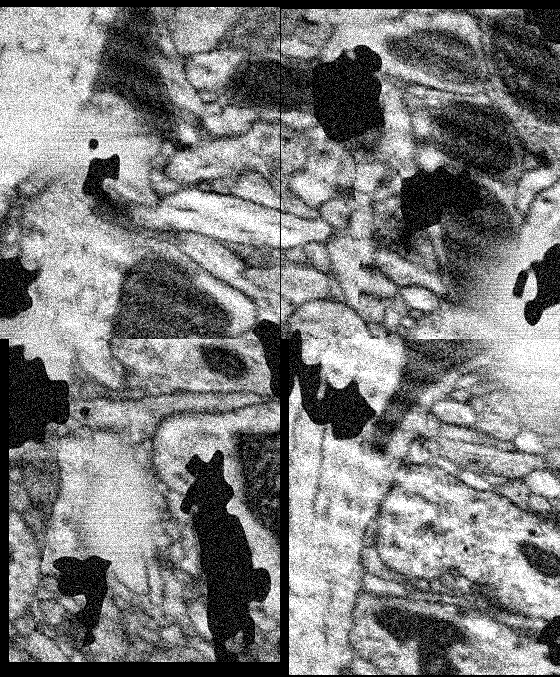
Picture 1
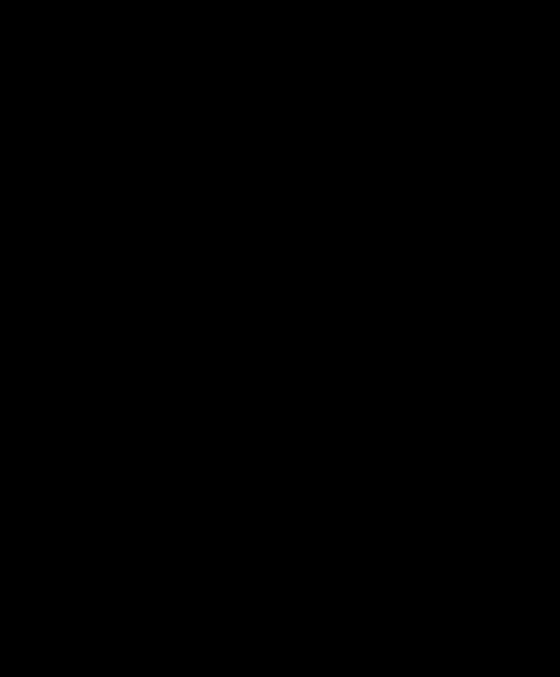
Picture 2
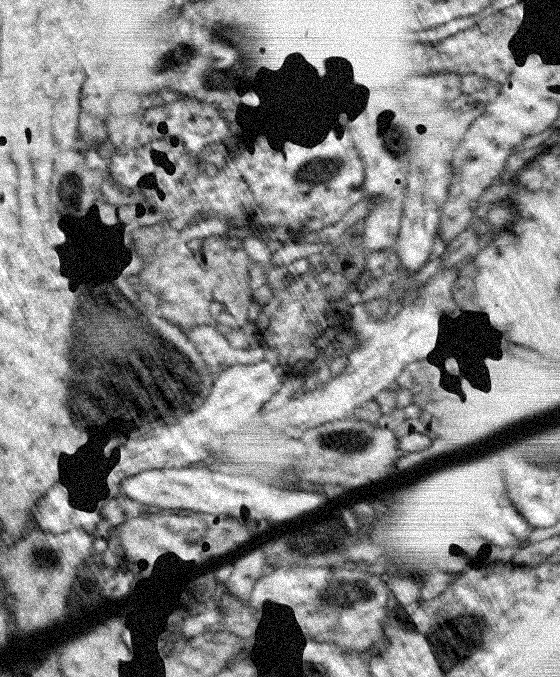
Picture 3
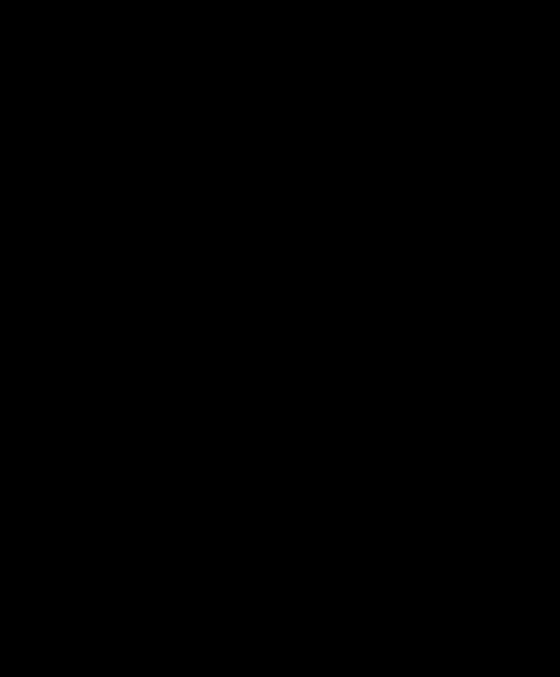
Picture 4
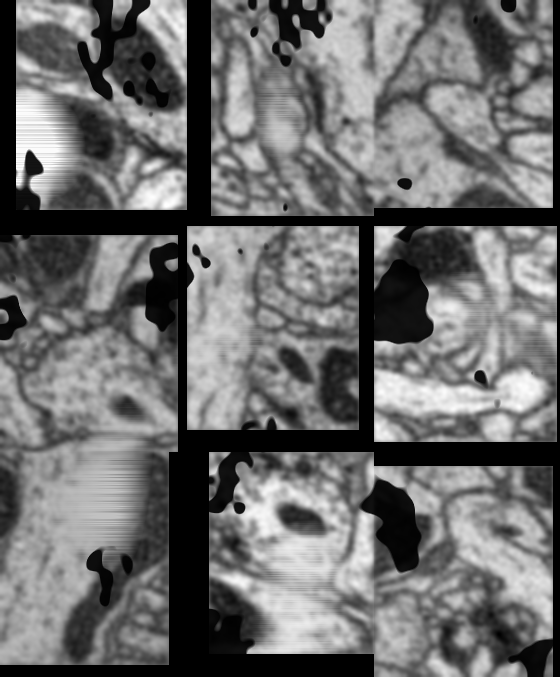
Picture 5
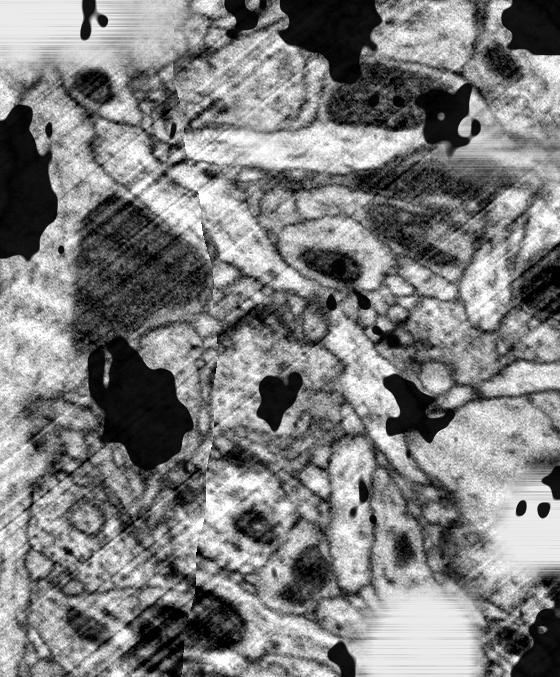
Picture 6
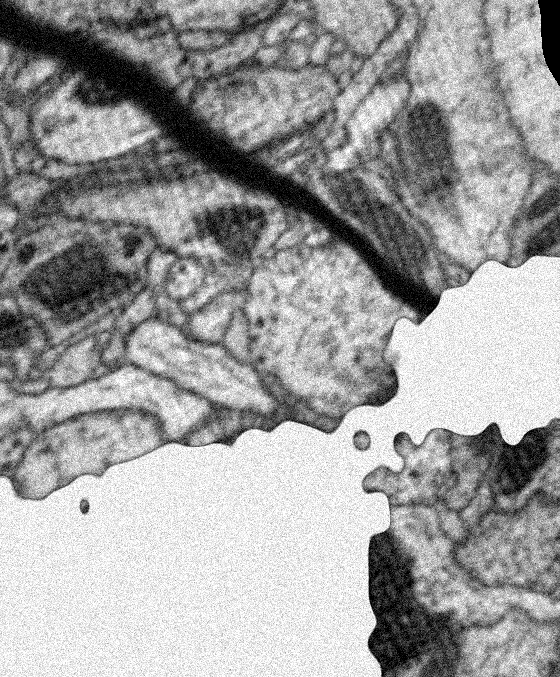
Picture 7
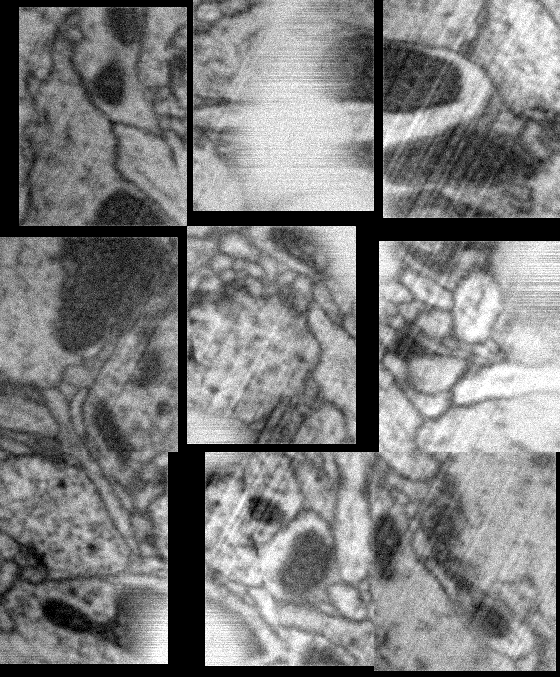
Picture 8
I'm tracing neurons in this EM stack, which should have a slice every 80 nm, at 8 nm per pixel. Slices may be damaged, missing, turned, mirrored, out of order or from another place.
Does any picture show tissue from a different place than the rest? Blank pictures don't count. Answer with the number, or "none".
none

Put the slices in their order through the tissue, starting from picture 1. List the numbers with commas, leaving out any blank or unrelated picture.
1, 5, 3, 6, 8, 7

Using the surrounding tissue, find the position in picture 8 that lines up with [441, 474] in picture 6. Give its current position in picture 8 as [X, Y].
[432, 464]

